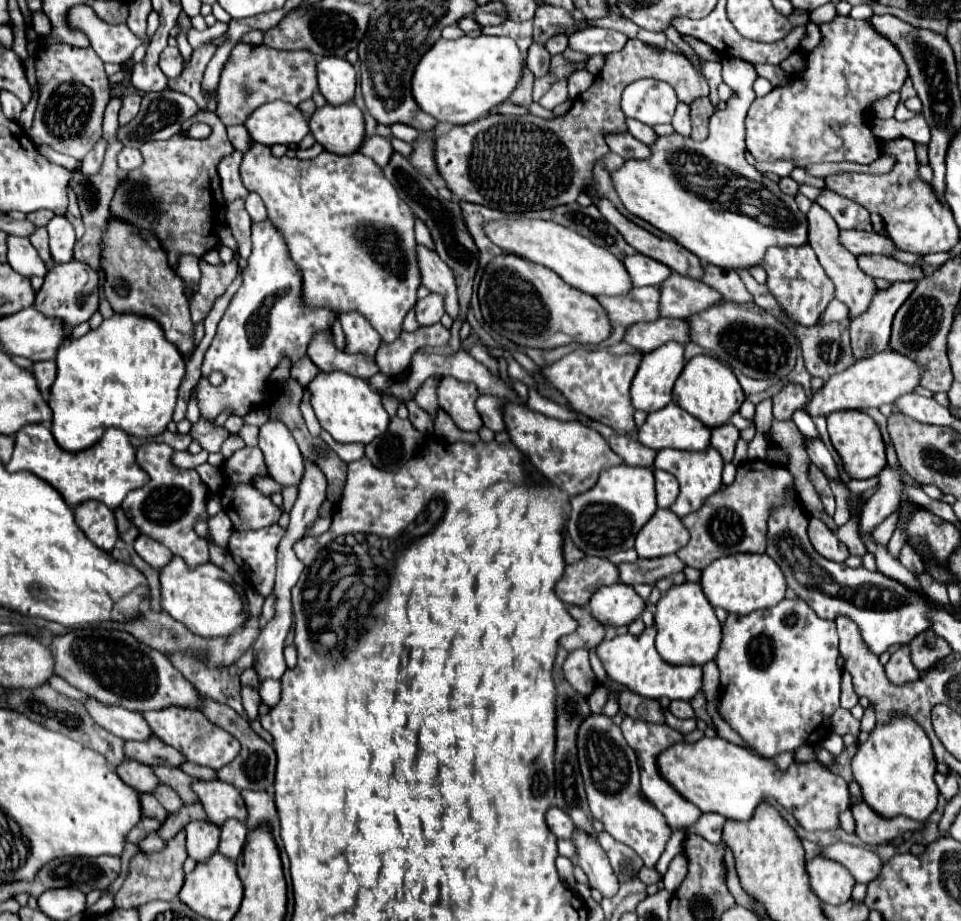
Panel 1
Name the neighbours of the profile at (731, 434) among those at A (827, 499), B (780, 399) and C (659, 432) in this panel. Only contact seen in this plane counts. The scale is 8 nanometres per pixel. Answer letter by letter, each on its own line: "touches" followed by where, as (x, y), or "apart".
A: apart
B: apart
C: touches (710, 437)

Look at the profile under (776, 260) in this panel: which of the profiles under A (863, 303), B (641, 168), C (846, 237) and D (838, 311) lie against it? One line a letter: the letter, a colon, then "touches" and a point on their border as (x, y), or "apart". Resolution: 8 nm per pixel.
A: touches (823, 268)
B: touches (782, 248)
C: apart
D: touches (825, 309)

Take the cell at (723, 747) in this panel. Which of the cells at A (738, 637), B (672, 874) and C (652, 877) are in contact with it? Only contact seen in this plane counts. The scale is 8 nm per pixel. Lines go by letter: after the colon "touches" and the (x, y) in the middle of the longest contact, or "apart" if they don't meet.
A: touches (758, 753)
B: apart
C: apart

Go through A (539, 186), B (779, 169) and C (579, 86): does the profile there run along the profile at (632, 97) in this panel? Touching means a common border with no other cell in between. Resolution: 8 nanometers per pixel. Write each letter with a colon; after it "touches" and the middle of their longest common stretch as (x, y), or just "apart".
A: touches (645, 78)
B: apart
C: apart

